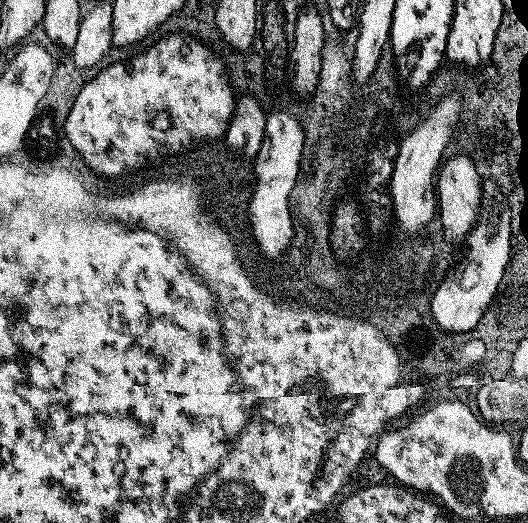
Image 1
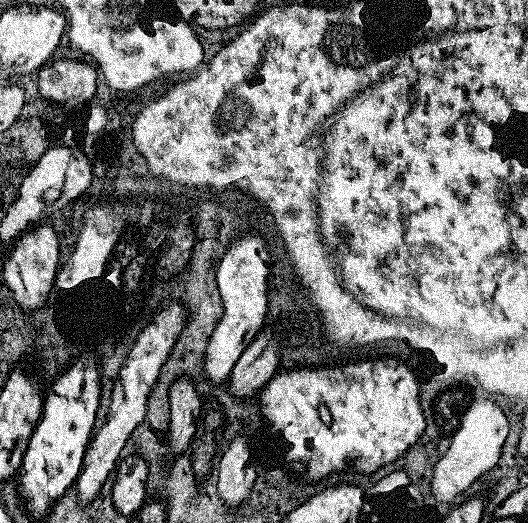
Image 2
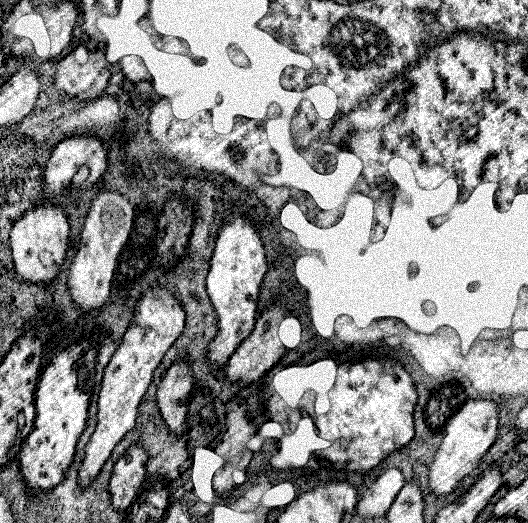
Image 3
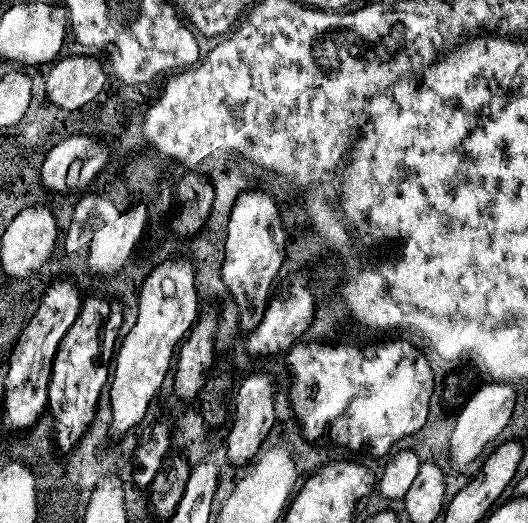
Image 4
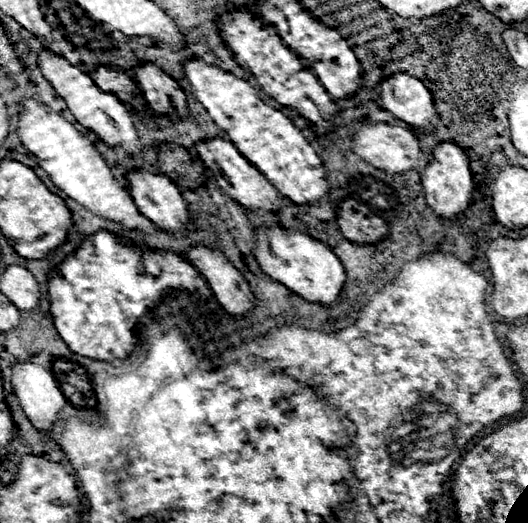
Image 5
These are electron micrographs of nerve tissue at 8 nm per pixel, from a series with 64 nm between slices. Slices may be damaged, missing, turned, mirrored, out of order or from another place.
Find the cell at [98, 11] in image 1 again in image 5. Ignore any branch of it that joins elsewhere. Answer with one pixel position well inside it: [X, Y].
[18, 284]

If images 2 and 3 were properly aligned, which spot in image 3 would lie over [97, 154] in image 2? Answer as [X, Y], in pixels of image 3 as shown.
[107, 149]

